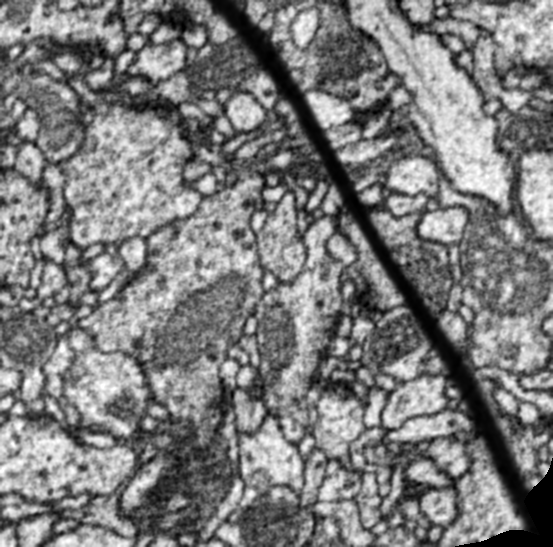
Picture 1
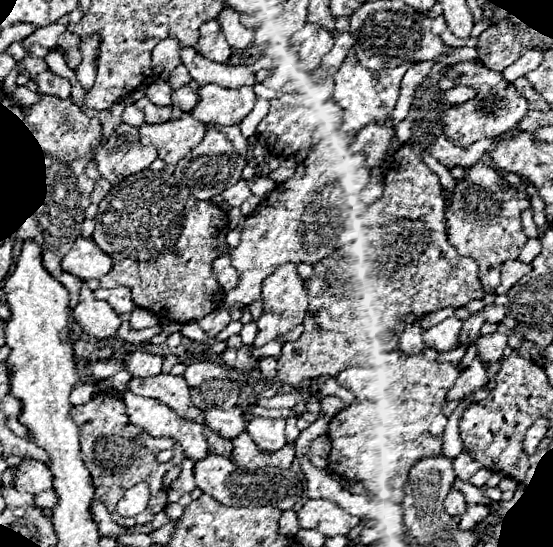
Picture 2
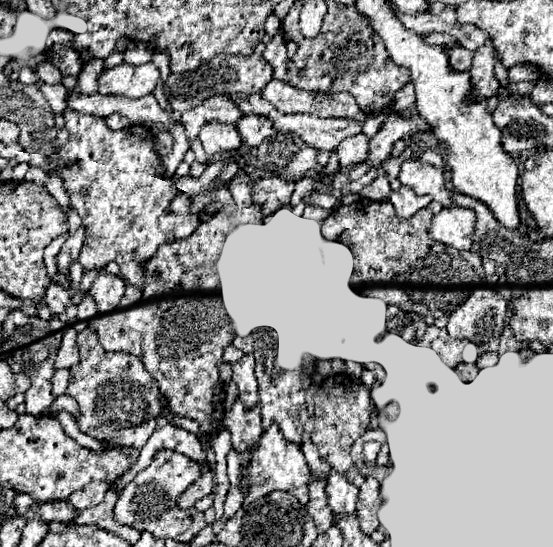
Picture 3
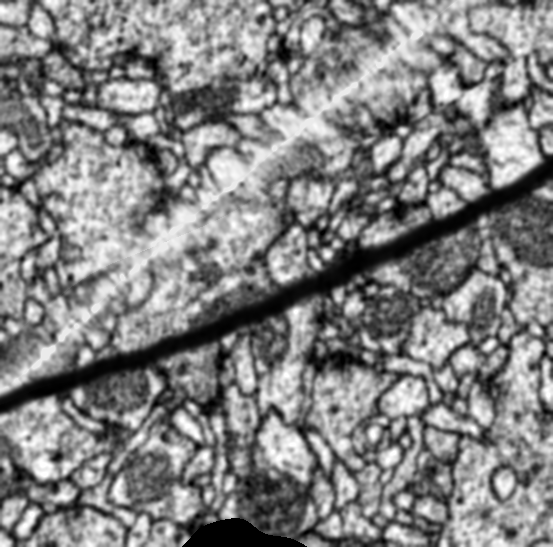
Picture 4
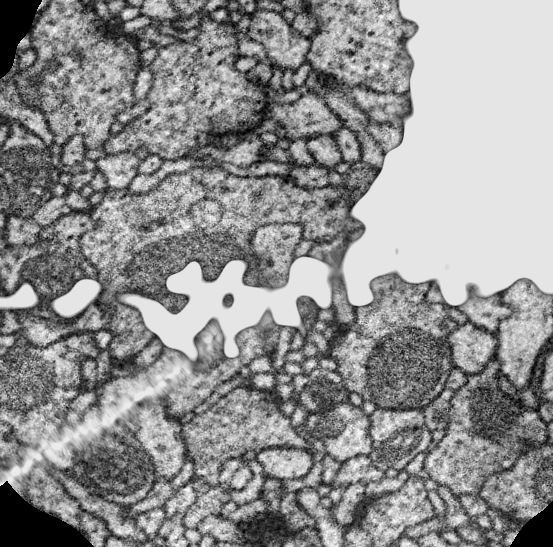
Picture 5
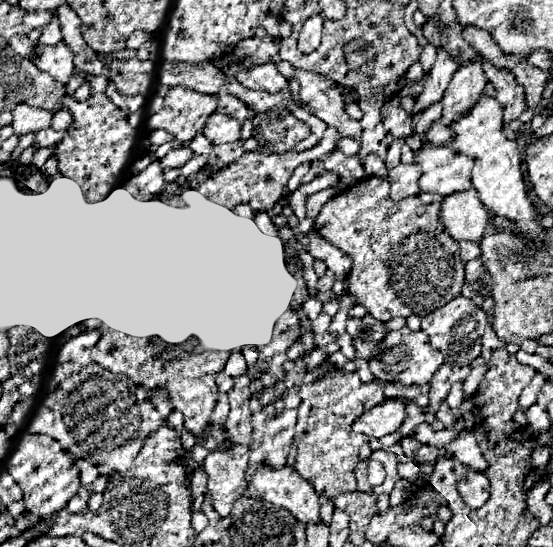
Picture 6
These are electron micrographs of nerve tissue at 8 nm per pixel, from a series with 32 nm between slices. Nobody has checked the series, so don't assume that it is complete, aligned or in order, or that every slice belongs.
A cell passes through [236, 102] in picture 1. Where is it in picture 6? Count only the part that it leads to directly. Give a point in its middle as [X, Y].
[222, 129]

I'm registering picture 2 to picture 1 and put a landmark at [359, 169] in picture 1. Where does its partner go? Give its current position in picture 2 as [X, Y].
[141, 347]

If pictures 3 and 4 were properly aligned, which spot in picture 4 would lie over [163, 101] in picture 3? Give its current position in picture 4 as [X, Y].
[164, 118]

